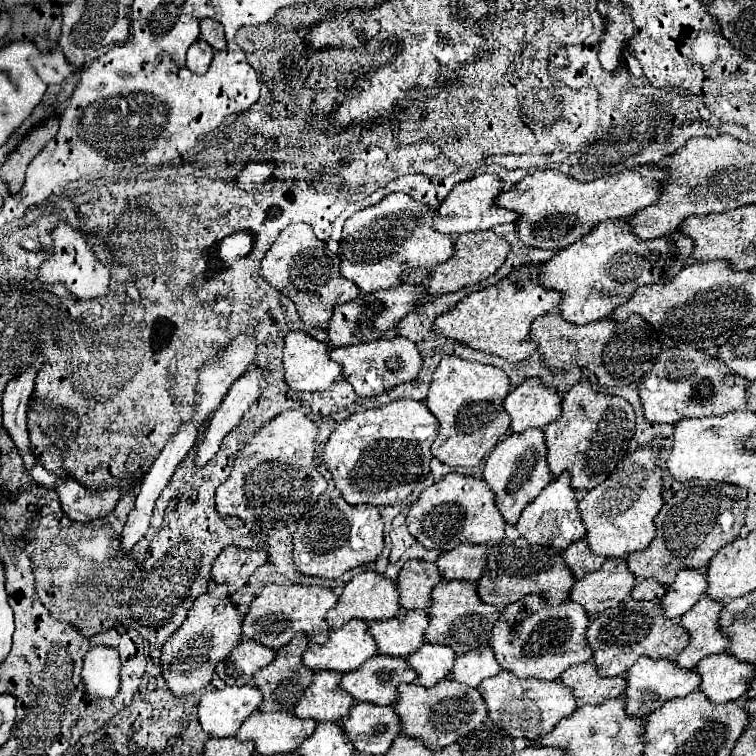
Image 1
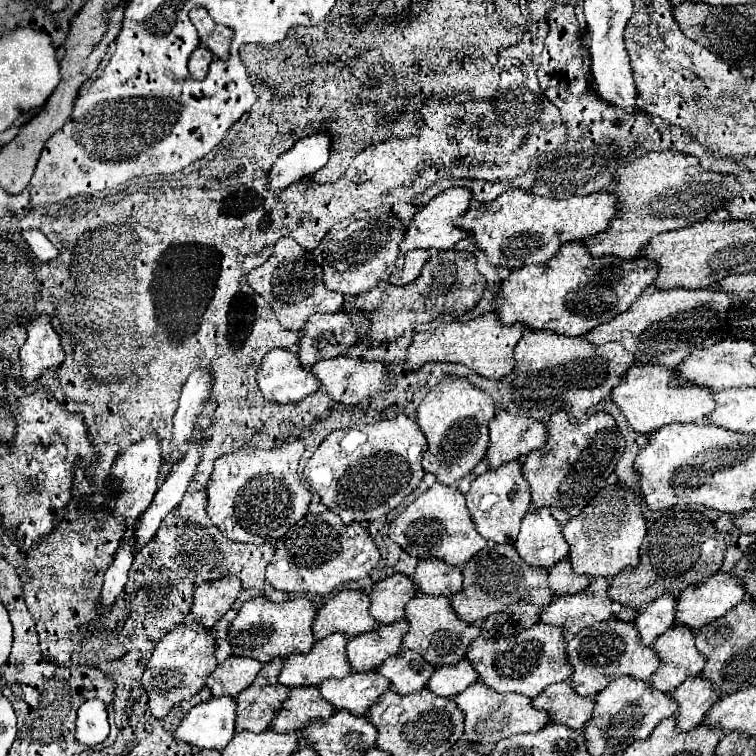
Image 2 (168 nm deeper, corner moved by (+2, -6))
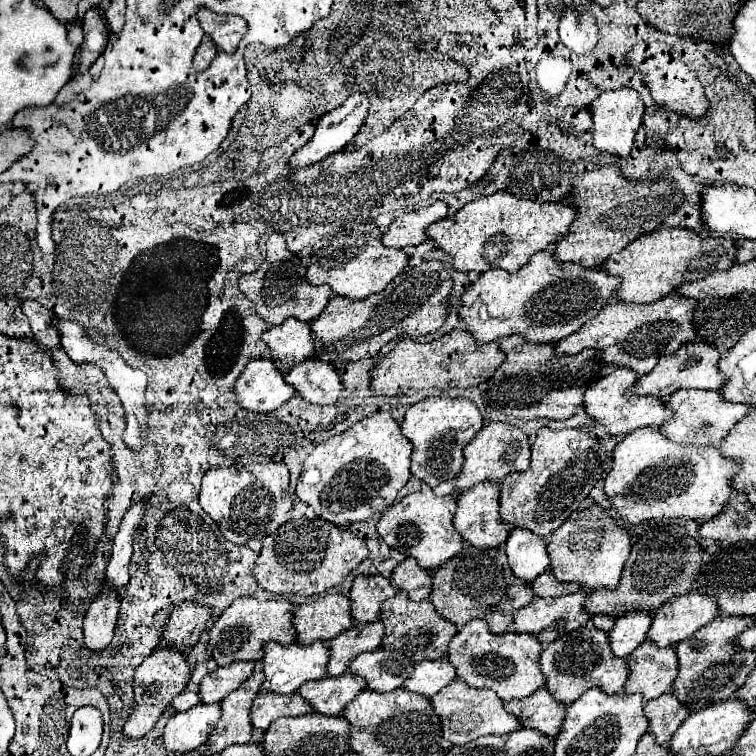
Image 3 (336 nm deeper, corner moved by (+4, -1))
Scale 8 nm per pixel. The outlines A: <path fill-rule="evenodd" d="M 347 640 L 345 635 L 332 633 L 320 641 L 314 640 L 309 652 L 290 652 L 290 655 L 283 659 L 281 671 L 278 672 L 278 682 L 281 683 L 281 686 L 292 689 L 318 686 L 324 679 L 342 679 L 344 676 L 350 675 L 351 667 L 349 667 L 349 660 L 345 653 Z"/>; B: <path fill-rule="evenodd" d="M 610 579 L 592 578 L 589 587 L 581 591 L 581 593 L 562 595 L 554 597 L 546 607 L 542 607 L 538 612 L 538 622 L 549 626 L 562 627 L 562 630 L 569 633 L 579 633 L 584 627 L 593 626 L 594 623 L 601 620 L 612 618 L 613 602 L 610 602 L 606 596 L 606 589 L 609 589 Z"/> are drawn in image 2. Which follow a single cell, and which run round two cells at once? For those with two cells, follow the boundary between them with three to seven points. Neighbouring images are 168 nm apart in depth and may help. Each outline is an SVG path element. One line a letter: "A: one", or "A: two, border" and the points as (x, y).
A: one
B: one

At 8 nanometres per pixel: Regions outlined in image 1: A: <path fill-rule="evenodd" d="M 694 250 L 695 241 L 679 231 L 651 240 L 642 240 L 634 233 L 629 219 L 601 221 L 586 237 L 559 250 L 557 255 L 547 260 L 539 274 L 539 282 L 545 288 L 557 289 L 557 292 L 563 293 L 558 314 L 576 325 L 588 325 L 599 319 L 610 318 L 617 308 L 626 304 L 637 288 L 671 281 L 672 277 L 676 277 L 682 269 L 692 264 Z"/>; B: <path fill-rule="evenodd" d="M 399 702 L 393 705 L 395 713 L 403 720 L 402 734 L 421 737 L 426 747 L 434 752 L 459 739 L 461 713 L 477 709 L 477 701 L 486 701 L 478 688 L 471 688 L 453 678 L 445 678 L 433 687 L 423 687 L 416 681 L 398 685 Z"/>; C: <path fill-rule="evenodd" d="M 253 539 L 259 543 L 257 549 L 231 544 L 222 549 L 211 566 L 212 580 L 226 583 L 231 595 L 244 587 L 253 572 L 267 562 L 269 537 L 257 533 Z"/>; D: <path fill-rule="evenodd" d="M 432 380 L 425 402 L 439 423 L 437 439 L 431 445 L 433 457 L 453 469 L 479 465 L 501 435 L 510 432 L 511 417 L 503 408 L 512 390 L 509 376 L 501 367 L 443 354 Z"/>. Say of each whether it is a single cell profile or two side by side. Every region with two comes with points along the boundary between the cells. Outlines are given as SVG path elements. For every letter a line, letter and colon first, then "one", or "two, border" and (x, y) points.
A: one
B: one
C: one
D: one

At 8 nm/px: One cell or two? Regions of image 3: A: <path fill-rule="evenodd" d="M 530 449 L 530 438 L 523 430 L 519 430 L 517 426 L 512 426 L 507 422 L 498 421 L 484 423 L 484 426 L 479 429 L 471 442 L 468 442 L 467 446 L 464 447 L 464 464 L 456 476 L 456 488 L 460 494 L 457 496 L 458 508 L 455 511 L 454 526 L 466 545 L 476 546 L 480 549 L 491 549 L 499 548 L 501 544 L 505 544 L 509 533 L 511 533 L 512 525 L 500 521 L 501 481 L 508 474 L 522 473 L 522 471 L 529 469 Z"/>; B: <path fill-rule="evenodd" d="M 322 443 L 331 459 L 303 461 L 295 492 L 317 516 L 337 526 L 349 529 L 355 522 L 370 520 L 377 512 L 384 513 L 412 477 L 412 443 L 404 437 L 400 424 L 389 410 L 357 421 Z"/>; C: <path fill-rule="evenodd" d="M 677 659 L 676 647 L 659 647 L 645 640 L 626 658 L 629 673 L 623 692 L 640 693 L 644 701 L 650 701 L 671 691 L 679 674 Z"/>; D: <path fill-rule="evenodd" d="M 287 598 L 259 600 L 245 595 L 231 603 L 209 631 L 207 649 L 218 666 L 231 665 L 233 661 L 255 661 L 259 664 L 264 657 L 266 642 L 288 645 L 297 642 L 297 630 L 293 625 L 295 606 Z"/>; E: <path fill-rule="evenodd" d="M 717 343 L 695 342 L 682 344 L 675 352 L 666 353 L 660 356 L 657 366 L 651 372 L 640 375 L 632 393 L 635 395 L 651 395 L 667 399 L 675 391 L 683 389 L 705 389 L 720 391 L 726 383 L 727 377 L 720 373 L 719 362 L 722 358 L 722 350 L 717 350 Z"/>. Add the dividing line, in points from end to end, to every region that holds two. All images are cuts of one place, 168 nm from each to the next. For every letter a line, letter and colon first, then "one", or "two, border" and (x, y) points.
A: two, border (500, 481), (483, 480), (460, 493)
B: one
C: one
D: one
E: one

